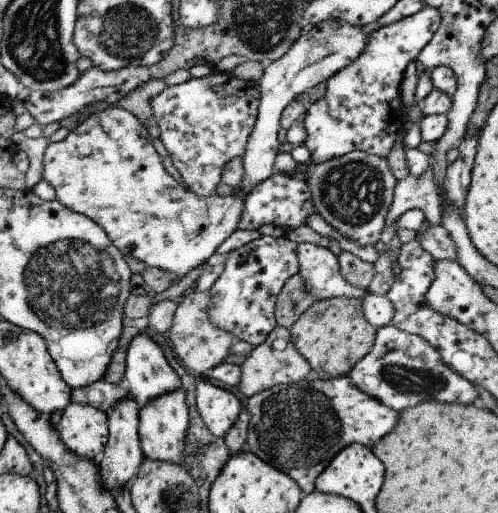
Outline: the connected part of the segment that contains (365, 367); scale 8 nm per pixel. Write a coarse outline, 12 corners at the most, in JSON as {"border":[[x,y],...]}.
{"border":[[392,323],[348,372],[399,413],[478,403],[475,385]]}

